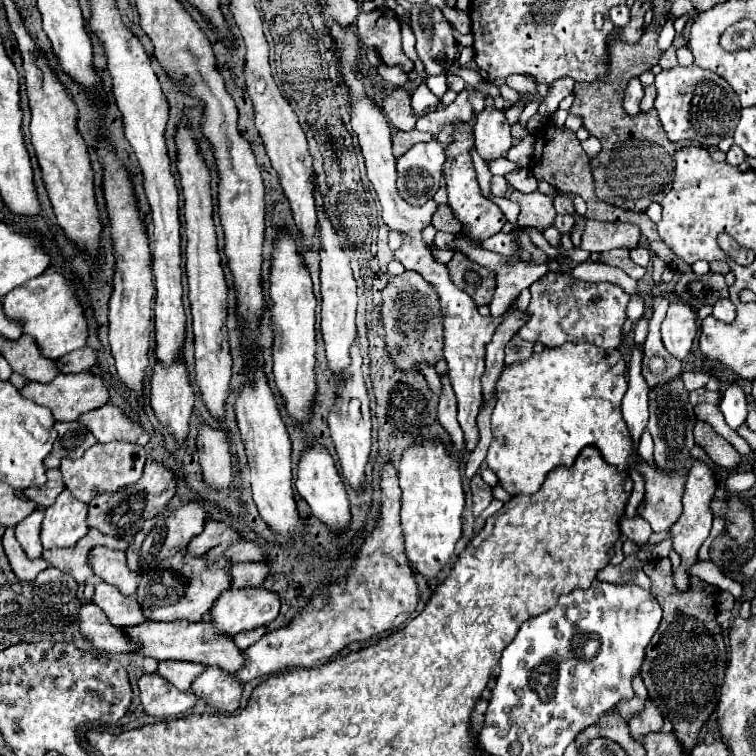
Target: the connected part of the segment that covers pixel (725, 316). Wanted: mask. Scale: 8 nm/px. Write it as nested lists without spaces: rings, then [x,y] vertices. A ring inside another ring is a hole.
[[[724,299],[724,301],[718,301],[718,303],[714,305],[712,315],[714,315],[716,319],[724,321],[724,323],[730,323],[736,317],[736,309],[735,306],[730,303],[730,301],[726,301],[726,299]]]

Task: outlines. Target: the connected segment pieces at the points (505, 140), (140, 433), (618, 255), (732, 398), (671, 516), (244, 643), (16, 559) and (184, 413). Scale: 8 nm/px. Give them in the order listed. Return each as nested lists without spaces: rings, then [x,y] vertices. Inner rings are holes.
[[[486,107],[476,117],[474,125],[476,151],[484,161],[494,161],[498,157],[506,157],[512,147],[510,125],[506,125],[506,117],[496,107]]]
[[[110,403],[90,413],[84,413],[78,419],[78,423],[82,423],[96,437],[98,443],[126,441],[126,443],[146,445],[150,439],[150,435],[146,437],[146,431],[138,423],[132,423],[122,409]]]
[[[612,249],[612,251],[606,253],[606,257],[600,257],[600,261],[606,263],[606,265],[612,265],[612,267],[620,267],[622,271],[626,271],[626,273],[628,273],[632,279],[636,279],[636,281],[646,273],[644,267],[636,265],[636,263],[630,259],[628,249]]]
[[[730,385],[726,391],[724,391],[724,399],[720,403],[720,411],[726,419],[726,423],[738,431],[738,425],[740,423],[746,423],[746,415],[748,415],[748,409],[746,409],[746,397],[744,397],[744,391],[738,387],[738,385]]]
[[[638,459],[636,467],[644,473],[646,481],[646,505],[638,509],[638,515],[652,525],[654,533],[666,531],[682,513],[682,493],[688,471],[662,475],[660,469],[648,467],[642,459]]]
[[[258,627],[258,629],[252,629],[250,633],[238,633],[238,637],[234,637],[234,643],[238,645],[238,649],[248,649],[250,645],[254,645],[262,635],[266,633],[266,627]]]
[[[10,527],[6,529],[6,533],[4,533],[4,537],[2,537],[2,545],[4,545],[4,553],[6,553],[8,561],[10,561],[10,567],[12,567],[14,575],[16,575],[20,581],[34,581],[34,577],[36,577],[42,569],[48,567],[48,563],[46,563],[44,559],[34,559],[34,561],[30,561],[30,559],[24,555],[22,547],[18,545],[18,541],[16,541],[16,537],[14,537],[14,529],[10,529]]]
[[[182,357],[170,367],[162,367],[160,361],[156,363],[152,373],[150,405],[162,427],[178,443],[186,443],[194,407],[194,393],[188,383],[188,373]]]

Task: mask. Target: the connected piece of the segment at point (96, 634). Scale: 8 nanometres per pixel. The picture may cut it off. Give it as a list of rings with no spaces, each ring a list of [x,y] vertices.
[[[94,603],[82,605],[78,609],[78,625],[82,637],[98,651],[98,653],[128,653],[138,645],[128,645],[126,637],[122,637],[122,629],[114,627],[106,621],[106,615],[102,609],[98,609]]]

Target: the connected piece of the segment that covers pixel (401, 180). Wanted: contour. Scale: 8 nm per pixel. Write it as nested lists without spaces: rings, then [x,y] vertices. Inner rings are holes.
[[[438,141],[418,143],[398,159],[398,193],[410,205],[424,205],[440,189],[440,173],[444,165],[444,147]]]

